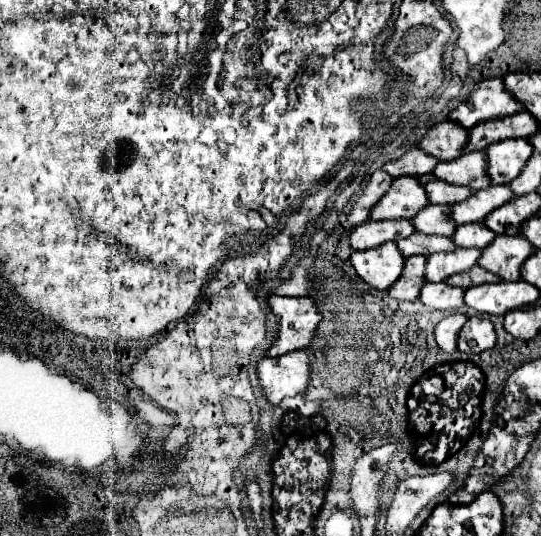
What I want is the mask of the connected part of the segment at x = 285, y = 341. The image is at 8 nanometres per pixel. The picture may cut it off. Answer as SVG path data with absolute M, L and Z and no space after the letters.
M273 294L269 304L279 316L279 336L277 342L267 350L267 356L283 356L287 352L307 348L323 320L315 300L311 296L287 298Z

